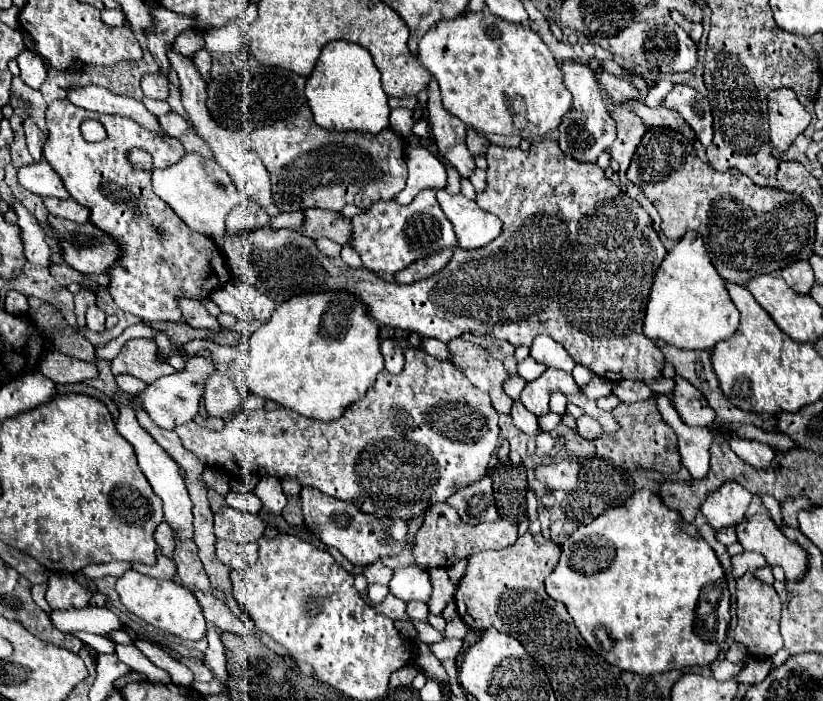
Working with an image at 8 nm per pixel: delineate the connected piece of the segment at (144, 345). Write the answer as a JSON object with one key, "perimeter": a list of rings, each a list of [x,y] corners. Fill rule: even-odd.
{"perimeter":[[[136,338],[136,340],[128,340],[122,346],[120,354],[112,360],[112,372],[118,374],[118,376],[114,376],[116,384],[124,392],[130,394],[130,388],[136,386],[138,390],[142,390],[148,382],[154,382],[176,370],[168,362],[158,360],[158,346],[154,340]],[[128,374],[132,374],[136,378],[132,378]]]}

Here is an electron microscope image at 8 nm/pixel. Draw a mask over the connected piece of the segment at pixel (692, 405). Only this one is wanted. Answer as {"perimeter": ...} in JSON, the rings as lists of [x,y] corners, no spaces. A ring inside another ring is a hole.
{"perimeter":[[[674,376],[674,392],[672,404],[684,424],[688,426],[710,426],[714,422],[714,410],[708,406],[706,398],[684,378]]]}

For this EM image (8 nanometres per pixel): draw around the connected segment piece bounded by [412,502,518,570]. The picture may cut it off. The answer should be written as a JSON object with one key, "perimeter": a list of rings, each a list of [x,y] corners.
{"perimeter":[[[434,504],[430,508],[426,508],[424,512],[424,522],[420,526],[420,530],[414,536],[414,544],[412,544],[412,556],[416,560],[416,566],[426,570],[426,568],[450,568],[452,564],[456,564],[458,560],[474,554],[474,552],[482,552],[482,550],[502,550],[506,546],[512,546],[518,538],[518,528],[516,524],[510,524],[504,518],[498,518],[496,522],[480,522],[476,526],[470,526],[466,522],[460,520],[458,512],[452,510],[452,506],[444,504]]]}

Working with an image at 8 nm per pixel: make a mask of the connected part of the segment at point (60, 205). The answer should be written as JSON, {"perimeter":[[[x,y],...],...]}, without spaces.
{"perimeter":[[[44,198],[44,206],[48,208],[50,214],[72,220],[76,224],[84,224],[88,222],[88,208],[84,210],[84,206],[80,206],[76,200],[68,198],[68,200],[58,200],[58,198]]]}

